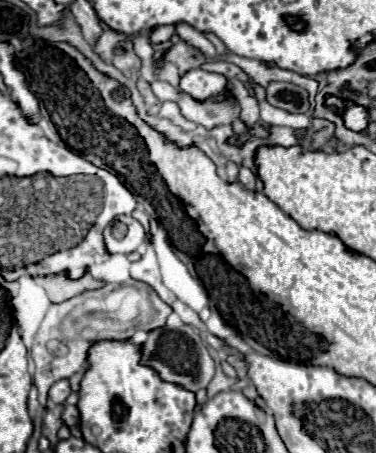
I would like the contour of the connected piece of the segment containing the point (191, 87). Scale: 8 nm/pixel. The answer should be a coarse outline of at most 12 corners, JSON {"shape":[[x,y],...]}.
{"shape":[[192,69],[180,89],[196,101],[228,99],[228,79]]}

